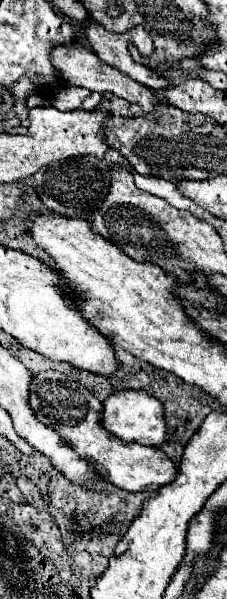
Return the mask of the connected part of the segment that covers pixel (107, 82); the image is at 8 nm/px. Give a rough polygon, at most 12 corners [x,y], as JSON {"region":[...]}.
{"region":[[91,49],[51,51],[69,85],[113,93],[151,113],[159,97]]}

